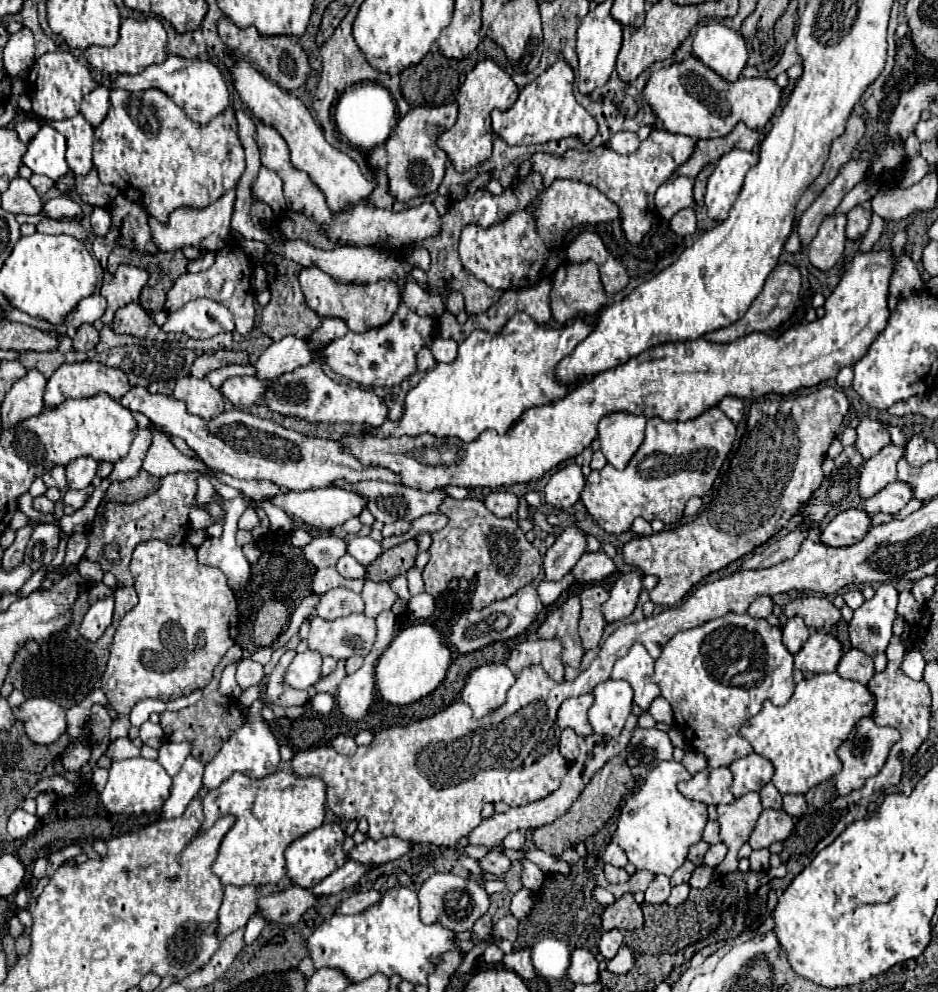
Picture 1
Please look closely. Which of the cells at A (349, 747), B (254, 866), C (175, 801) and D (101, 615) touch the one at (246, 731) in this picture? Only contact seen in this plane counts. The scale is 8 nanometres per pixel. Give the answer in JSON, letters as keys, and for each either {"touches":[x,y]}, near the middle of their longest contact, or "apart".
{"A":"apart","B":{"touches":[239,772]},"C":{"touches":[201,779]},"D":"apart"}

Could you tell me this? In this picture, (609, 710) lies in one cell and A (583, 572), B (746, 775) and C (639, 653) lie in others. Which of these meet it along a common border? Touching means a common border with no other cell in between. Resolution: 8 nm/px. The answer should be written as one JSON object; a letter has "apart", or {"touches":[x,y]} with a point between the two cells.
{"A":"apart","B":"apart","C":{"touches":[628,683]}}

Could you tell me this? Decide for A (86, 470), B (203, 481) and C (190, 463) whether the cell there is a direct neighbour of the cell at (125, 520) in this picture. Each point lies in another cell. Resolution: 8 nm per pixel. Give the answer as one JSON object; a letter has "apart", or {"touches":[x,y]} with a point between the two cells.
{"A":"apart","B":{"touches":[197,488]},"C":{"touches":[181,471]}}

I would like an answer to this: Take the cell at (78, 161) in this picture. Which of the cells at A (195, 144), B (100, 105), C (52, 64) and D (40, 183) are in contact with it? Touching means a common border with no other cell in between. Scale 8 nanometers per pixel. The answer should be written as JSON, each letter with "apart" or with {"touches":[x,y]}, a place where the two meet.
{"A":{"touches":[92,147]},"B":{"touches":[86,120]},"C":{"touches":[64,118]},"D":"apart"}

